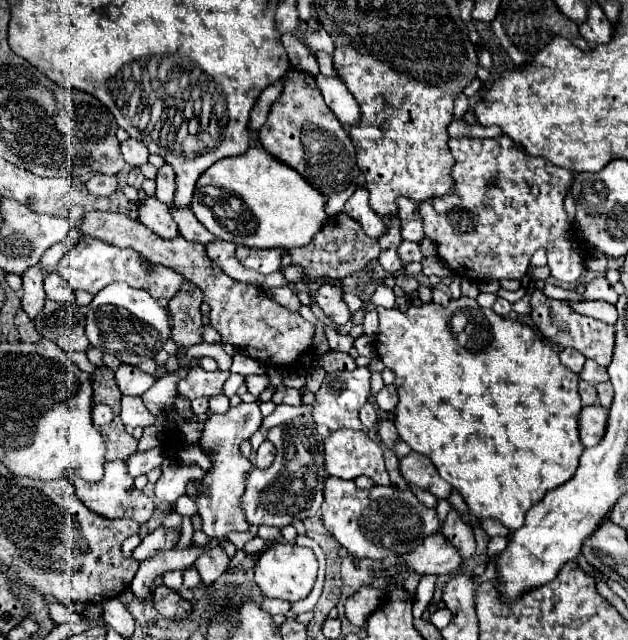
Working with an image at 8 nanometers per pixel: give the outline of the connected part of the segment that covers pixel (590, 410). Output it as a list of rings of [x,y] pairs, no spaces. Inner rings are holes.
[[[593,404],[593,406],[585,406],[581,412],[581,424],[579,424],[579,436],[583,446],[597,446],[601,442],[601,438],[605,436],[605,428],[607,428],[607,418],[609,418],[609,410]]]

